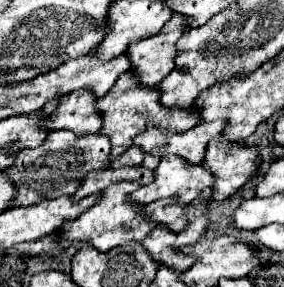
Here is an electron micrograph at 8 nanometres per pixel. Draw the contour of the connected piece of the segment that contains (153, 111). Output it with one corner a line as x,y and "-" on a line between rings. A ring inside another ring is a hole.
130,70
124,72
116,84
110,88
110,92
98,100
98,110
104,116
104,126
100,130
100,134
110,136
112,142
112,156
118,158
124,150
128,150
134,142
134,138
138,134
142,134
150,124
156,128
164,128
164,130
172,130
172,132
186,132
190,128
194,128
198,122
202,122
202,108
198,106
164,106
160,102
160,86
146,86
140,82
140,78
136,74
132,74

